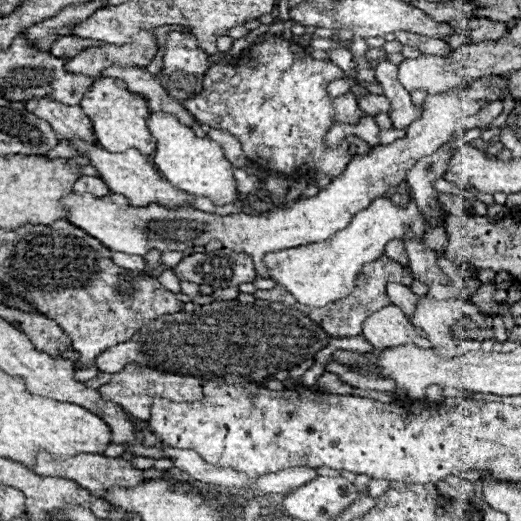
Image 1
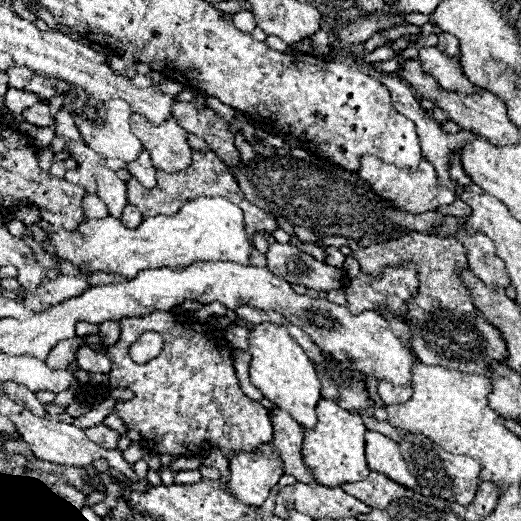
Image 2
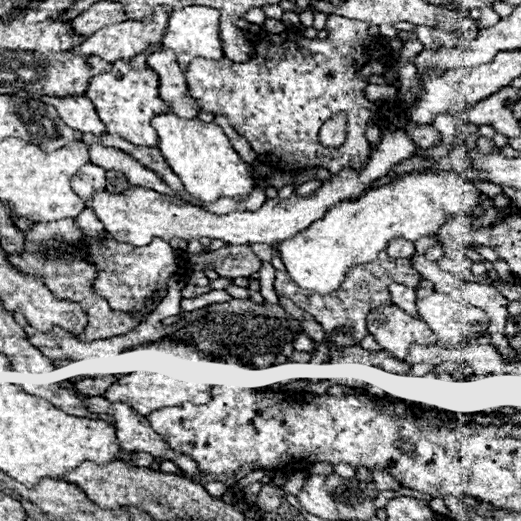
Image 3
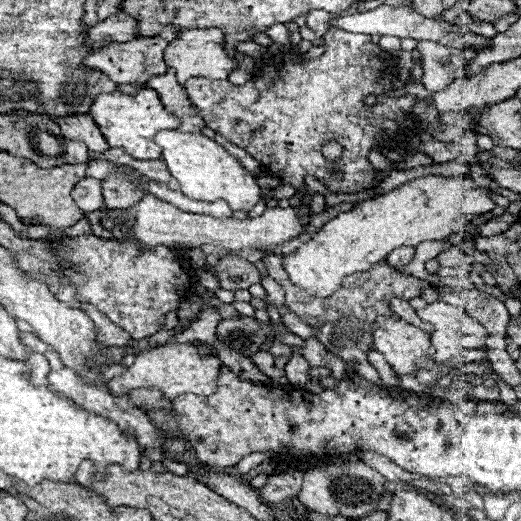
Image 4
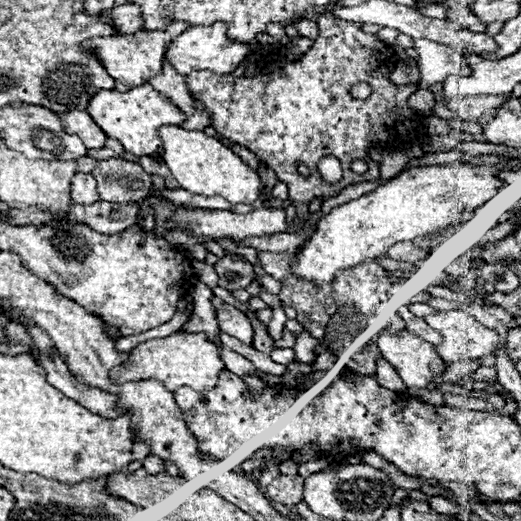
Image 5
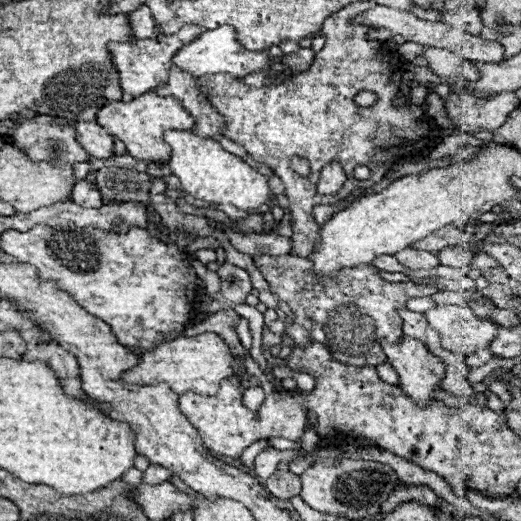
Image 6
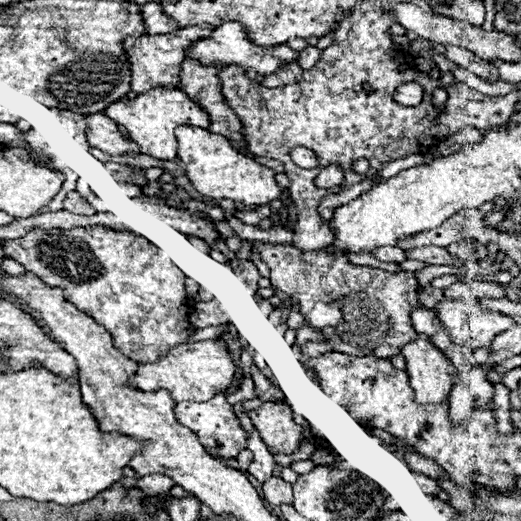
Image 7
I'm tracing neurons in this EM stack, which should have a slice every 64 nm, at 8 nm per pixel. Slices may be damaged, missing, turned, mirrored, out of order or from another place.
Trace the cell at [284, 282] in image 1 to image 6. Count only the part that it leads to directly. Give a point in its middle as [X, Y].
[389, 222]

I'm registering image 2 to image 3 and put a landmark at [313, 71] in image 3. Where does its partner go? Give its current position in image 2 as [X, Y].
[147, 403]

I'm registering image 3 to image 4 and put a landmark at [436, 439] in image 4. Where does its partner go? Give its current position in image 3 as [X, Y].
[436, 453]

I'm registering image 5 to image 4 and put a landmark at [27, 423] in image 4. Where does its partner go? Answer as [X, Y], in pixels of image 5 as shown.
[20, 415]

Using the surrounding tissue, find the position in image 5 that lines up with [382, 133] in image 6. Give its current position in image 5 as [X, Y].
[376, 126]

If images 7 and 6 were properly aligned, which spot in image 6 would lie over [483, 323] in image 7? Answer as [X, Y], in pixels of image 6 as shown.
[475, 332]

